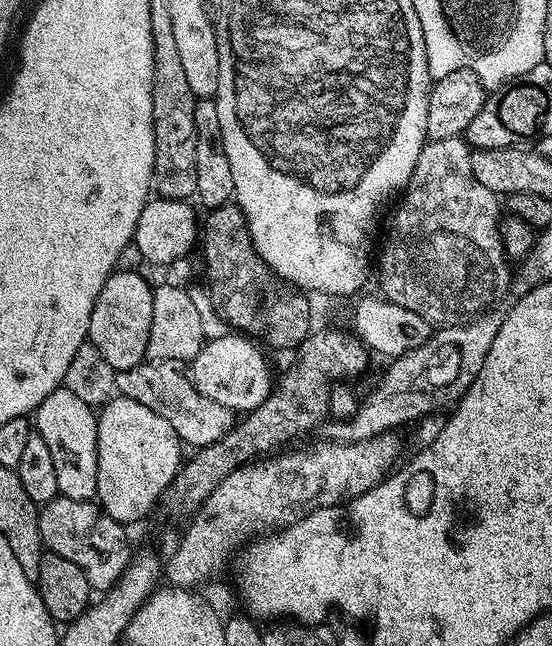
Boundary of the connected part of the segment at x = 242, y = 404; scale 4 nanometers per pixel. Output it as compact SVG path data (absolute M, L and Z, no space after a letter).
M228 335L232 336L211 337L190 361L192 385L210 402L218 402L218 406L226 406L234 414L247 414L266 402L274 387L274 375L268 369L265 353L249 337Z

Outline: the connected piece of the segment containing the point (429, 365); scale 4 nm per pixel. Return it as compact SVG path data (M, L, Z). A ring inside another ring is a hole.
M481 314L467 322L441 327L433 331L432 337L422 346L395 357L385 370L380 385L361 399L360 409L348 420L325 423L323 435L342 444L353 444L399 429L399 424L436 414L439 408L451 409L463 398L470 382L478 378L478 370L482 370L482 362L486 362L486 354L490 354L490 342L494 342L498 334L500 320L488 315Z

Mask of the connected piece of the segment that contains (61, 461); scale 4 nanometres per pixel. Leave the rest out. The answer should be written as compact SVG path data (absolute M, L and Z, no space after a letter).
M66 387L55 388L37 406L34 413L35 435L46 442L54 461L60 495L75 500L92 500L98 486L97 413L82 398L70 394Z

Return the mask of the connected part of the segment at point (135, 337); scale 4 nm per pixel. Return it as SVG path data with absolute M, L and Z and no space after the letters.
M113 271L106 286L98 293L94 310L90 310L87 343L93 344L117 372L145 363L150 342L150 322L154 318L153 285L136 272Z

